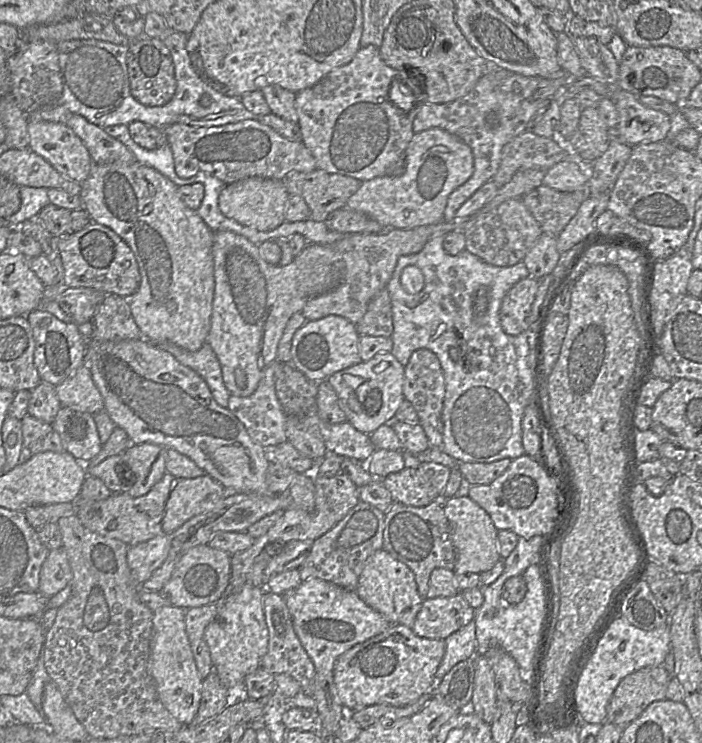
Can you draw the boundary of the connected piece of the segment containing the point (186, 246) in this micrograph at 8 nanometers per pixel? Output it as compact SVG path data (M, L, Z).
M137 160L133 164L114 162L112 164L93 164L88 177L81 183L80 198L92 222L104 225L120 236L132 250L140 274L140 283L136 292L129 298L132 316L141 332L142 338L154 343L171 342L188 351L197 351L206 342L210 329L212 304L215 288L214 260L212 253L214 232L205 224L196 211L188 208L181 200L178 186L156 169L141 164Z

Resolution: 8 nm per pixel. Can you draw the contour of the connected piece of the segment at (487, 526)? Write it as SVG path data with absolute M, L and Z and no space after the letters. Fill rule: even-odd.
M468 495L448 498L445 506L445 515L449 520L457 561L453 568L455 574L482 573L493 568L499 561L498 530L489 514L473 501Z

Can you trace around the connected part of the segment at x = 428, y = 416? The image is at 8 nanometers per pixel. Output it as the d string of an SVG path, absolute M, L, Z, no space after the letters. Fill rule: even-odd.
M425 348L413 352L404 367L403 395L416 409L419 423L438 426L442 431L445 381L435 353Z

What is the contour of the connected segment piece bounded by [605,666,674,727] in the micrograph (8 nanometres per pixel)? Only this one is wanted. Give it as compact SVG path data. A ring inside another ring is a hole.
M662 666L645 667L627 675L620 681L613 692L607 705L605 722L626 727L638 718L652 702L666 699L667 686L673 676Z

